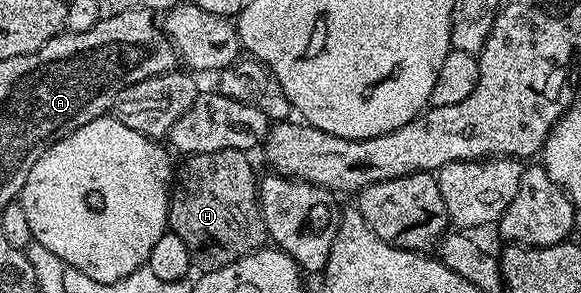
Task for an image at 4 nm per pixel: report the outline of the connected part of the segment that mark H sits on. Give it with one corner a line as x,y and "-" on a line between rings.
227,149
213,153
194,153
179,162
170,186
170,204
168,206
168,229
190,251
190,259
197,270
207,271
226,267
246,255
265,248
269,240
266,223
258,200
258,173
252,170
248,162
249,154
242,149

